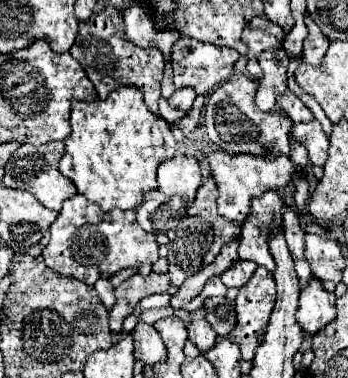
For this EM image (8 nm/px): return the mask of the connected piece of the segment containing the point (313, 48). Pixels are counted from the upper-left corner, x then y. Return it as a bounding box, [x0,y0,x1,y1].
[305,17,329,65]

